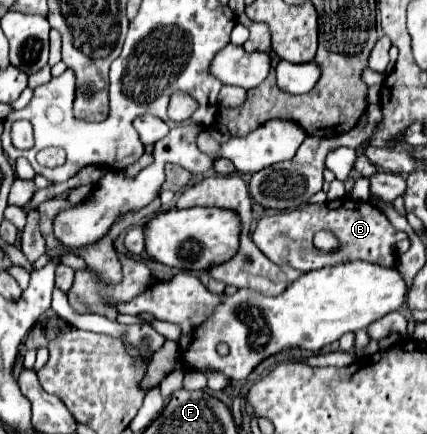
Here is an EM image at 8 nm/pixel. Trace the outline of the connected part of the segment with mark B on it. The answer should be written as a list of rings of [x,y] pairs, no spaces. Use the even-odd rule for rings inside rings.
[[[340,198],[322,204],[308,204],[304,208],[278,212],[272,216],[262,216],[252,232],[254,244],[278,266],[292,266],[300,272],[318,270],[324,266],[334,266],[340,262],[372,262],[378,266],[396,266],[394,244],[408,238],[406,232],[396,230],[388,218],[370,202],[358,202],[352,198]],[[318,230],[330,230],[338,236],[340,248],[332,254],[324,254],[314,248],[312,236]]]

